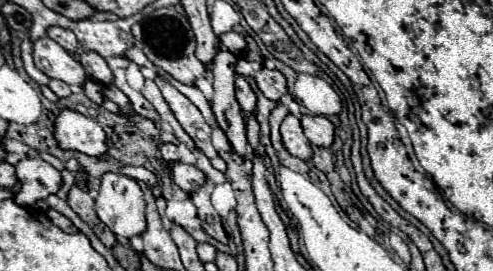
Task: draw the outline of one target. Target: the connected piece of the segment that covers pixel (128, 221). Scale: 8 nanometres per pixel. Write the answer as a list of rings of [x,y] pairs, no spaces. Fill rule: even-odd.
[[[109,171],[101,177],[99,195],[95,199],[95,211],[97,211],[97,217],[119,237],[129,239],[133,235],[143,233],[143,227],[145,227],[145,197],[143,197],[139,183],[135,179],[131,179],[129,175]]]

